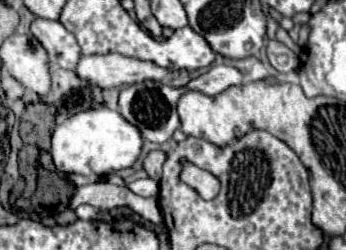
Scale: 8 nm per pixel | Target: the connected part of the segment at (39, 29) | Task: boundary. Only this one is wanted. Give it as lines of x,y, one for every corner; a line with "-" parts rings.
37,17
31,23
31,33
41,41
49,53
49,63
63,69
75,69
81,59
81,47
73,33
69,33
59,21

